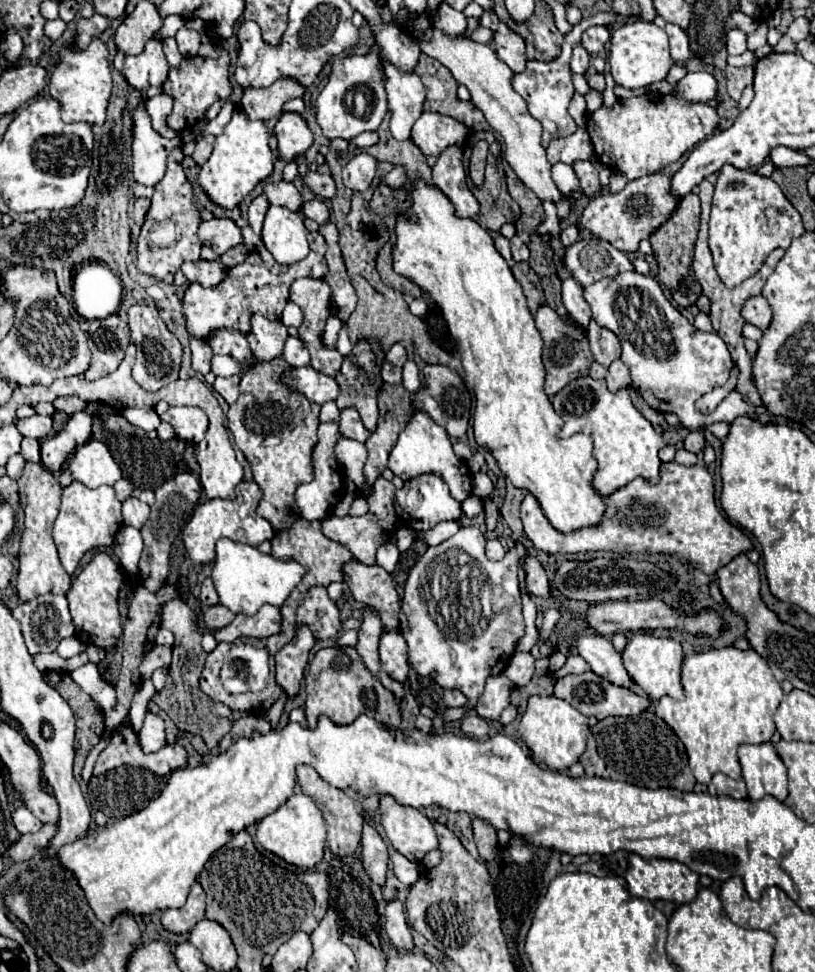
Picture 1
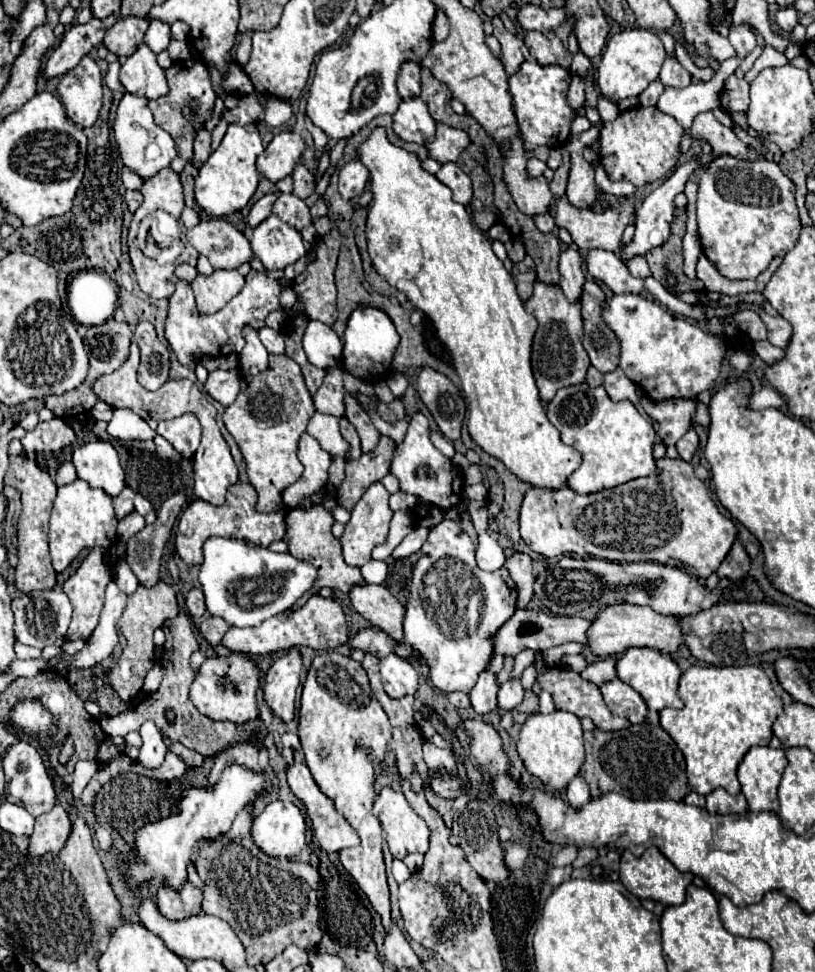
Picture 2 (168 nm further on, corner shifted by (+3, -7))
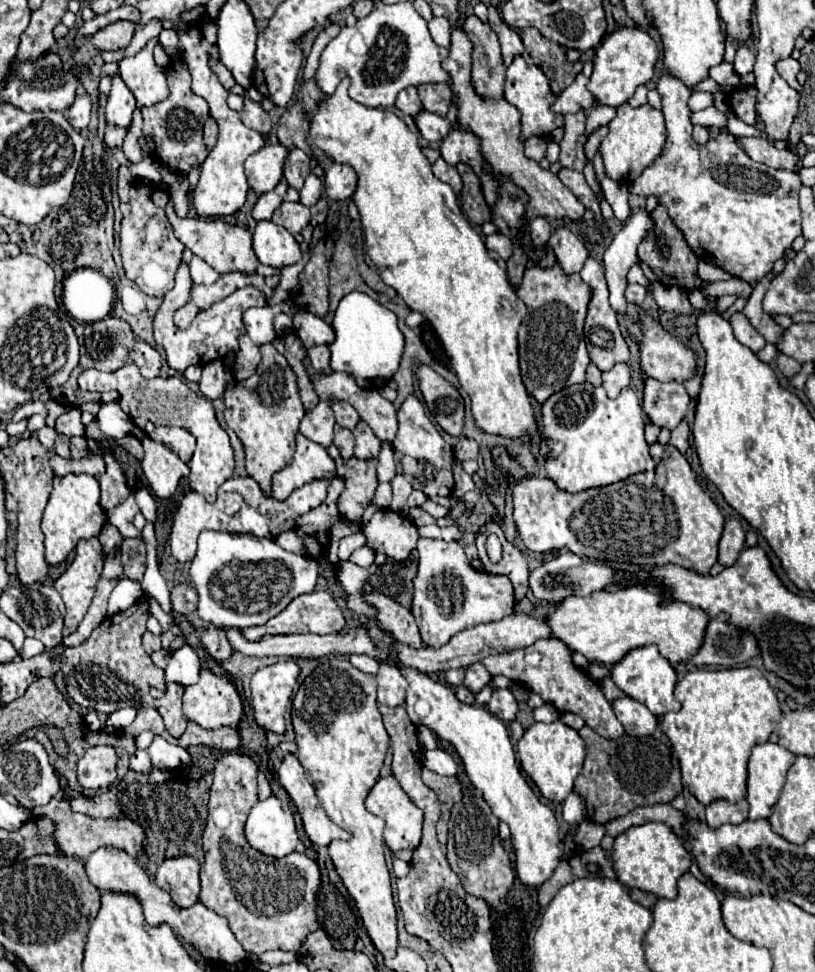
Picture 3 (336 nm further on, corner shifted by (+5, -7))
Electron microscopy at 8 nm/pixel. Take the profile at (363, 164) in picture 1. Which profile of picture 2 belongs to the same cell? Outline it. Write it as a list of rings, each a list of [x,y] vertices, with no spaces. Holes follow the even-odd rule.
[[[351,161],[339,171],[339,193],[345,199],[355,199],[363,195],[369,181],[369,169],[361,161]]]

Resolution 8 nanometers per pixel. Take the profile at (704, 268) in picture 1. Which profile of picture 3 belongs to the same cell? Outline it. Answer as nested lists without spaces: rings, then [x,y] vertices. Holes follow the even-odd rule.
[[[701,261],[699,263],[699,277],[703,281],[725,281],[725,279],[731,279],[731,275],[727,271],[723,271],[721,267],[713,265],[713,263],[707,263],[707,261]]]

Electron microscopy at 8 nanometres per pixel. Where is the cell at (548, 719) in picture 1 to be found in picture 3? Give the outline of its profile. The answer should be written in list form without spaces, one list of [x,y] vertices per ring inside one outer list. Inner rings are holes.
[[[561,721],[533,723],[517,743],[517,757],[523,771],[539,787],[541,795],[551,803],[563,803],[565,797],[573,791],[575,777],[581,771],[585,759],[585,743],[575,729],[567,727]]]

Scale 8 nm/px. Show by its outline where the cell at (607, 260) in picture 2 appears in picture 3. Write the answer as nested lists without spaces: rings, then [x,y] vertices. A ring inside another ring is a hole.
[[[629,285],[627,291],[625,291],[625,297],[629,303],[635,303],[635,305],[641,305],[643,299],[647,295],[647,289],[641,287],[641,285]]]

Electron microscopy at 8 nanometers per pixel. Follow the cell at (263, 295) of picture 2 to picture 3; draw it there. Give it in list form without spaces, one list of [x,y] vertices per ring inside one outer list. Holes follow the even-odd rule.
[[[181,261],[177,275],[175,275],[175,287],[163,297],[163,303],[153,319],[153,333],[155,333],[155,343],[161,345],[167,353],[167,363],[169,367],[173,367],[175,371],[183,373],[189,365],[207,365],[209,361],[215,359],[223,359],[229,351],[237,351],[237,337],[245,333],[245,325],[243,325],[243,311],[249,307],[261,307],[267,305],[267,297],[255,289],[255,287],[243,287],[237,289],[235,293],[231,293],[229,297],[213,303],[207,309],[201,309],[195,317],[195,321],[191,323],[189,329],[181,331],[175,327],[173,323],[173,313],[189,303],[189,291],[191,291],[191,277],[189,277],[189,267],[187,263]]]

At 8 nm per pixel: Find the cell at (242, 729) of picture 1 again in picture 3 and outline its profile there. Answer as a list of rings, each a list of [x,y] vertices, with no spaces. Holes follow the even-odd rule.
[[[225,753],[213,771],[209,815],[203,831],[205,863],[201,867],[201,903],[223,915],[247,953],[261,955],[271,949],[293,951],[319,927],[315,899],[321,891],[317,863],[293,851],[281,859],[257,853],[245,841],[243,827],[249,809],[257,803],[257,765],[241,753]]]

